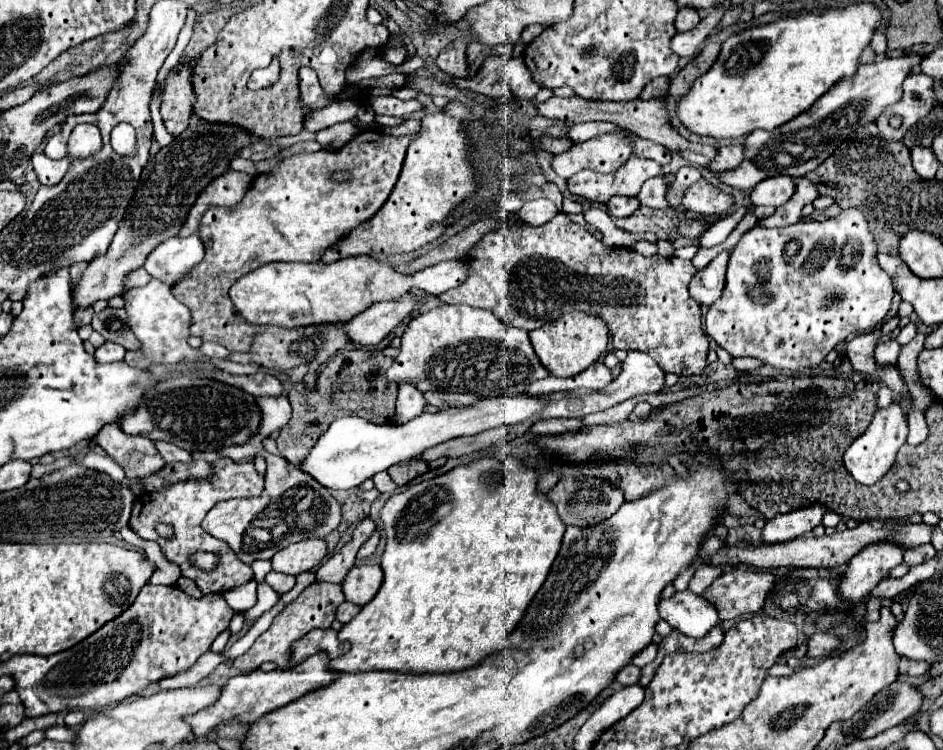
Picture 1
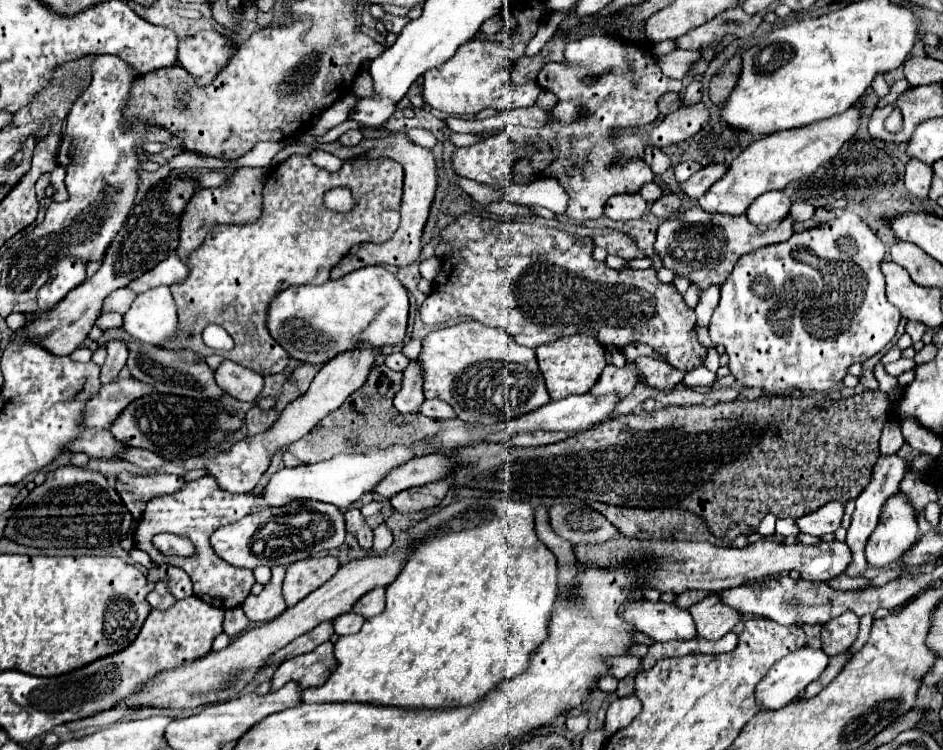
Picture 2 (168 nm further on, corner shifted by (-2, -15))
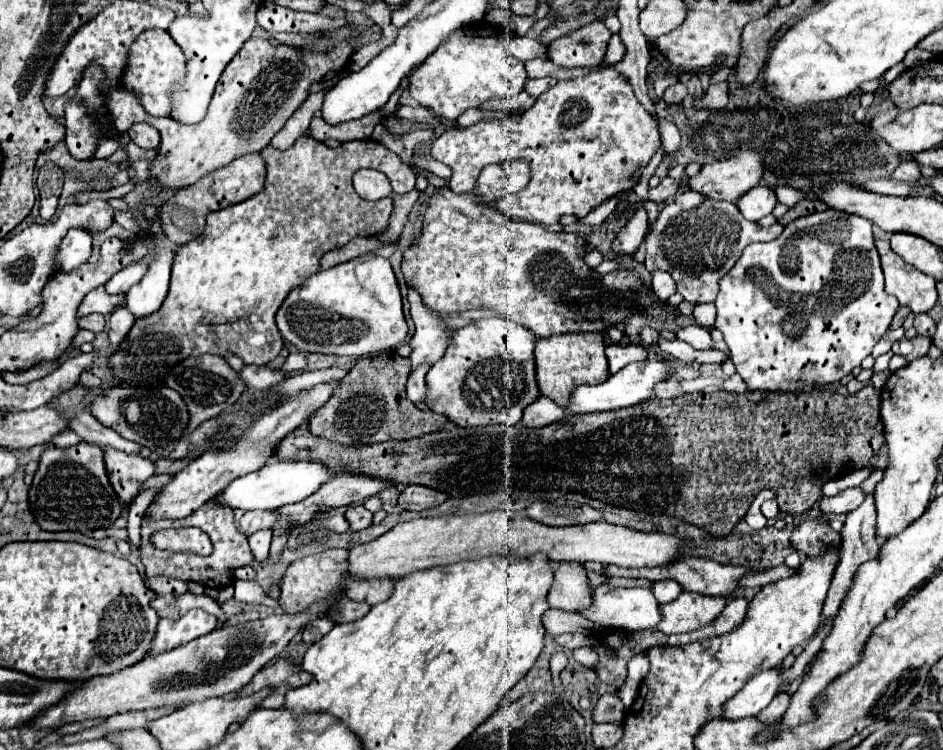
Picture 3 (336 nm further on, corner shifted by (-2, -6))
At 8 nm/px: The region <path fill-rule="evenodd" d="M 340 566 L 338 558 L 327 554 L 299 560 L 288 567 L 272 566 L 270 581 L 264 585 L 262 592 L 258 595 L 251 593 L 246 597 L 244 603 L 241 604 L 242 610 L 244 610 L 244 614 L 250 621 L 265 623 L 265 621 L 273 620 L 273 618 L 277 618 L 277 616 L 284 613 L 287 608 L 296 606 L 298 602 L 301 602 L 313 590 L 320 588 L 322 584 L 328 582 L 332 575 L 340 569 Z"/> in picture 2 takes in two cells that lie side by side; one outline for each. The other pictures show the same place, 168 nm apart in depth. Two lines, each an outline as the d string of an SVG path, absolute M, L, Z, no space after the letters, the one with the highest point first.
M327 554L290 564L286 570L282 589L286 607L296 606L313 590L328 582L340 566L338 558Z
M272 566L270 581L258 595L251 593L241 604L248 620L259 623L273 620L287 609L282 595L286 566Z

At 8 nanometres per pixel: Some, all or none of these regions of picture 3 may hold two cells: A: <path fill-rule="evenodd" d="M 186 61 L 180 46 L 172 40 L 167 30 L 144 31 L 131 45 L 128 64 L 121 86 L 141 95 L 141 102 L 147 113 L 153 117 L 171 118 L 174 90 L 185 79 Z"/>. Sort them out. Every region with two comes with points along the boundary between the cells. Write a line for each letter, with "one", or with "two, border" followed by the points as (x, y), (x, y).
A: one

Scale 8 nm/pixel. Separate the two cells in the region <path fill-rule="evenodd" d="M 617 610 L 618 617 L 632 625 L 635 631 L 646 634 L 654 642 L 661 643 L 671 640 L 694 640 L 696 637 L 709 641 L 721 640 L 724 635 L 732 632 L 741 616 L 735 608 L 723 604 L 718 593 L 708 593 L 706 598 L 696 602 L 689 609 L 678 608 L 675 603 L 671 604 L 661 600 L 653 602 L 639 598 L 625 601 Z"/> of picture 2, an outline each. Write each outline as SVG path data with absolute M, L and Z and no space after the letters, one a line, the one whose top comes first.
M708 593L706 598L689 608L689 613L695 622L697 638L709 641L721 640L732 632L741 616L735 608L723 604L718 593Z
M639 598L625 601L617 610L619 618L623 618L635 631L646 634L654 642L687 641L697 637L689 609L678 608L675 603Z

